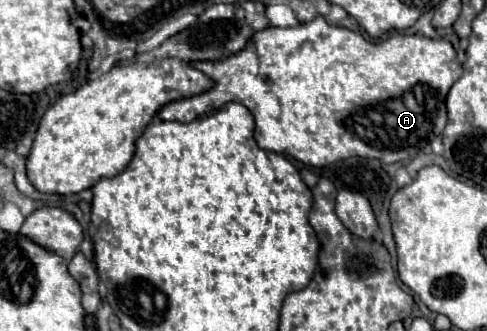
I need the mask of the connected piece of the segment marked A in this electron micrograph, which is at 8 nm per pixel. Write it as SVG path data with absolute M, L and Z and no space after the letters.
M316 17L298 27L268 27L258 31L254 39L226 61L194 63L200 71L216 81L212 91L202 95L168 103L158 117L164 121L194 121L222 103L236 101L248 107L254 115L254 137L260 149L276 151L294 157L312 167L326 167L346 157L380 159L382 163L398 163L416 157L434 137L438 137L448 121L446 95L464 73L462 63L446 39L432 39L424 35L392 33L386 39L364 39L344 27L334 27Z

